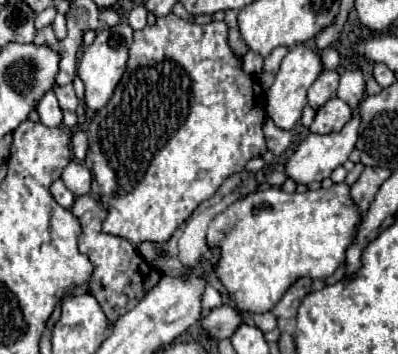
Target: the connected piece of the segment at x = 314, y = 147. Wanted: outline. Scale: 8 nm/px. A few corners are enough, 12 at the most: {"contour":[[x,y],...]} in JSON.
{"contour":[[360,116],[308,134],[286,162],[298,184],[322,182],[358,140]]}

